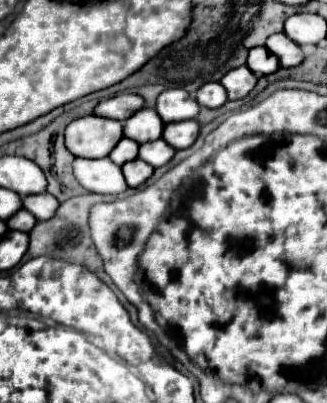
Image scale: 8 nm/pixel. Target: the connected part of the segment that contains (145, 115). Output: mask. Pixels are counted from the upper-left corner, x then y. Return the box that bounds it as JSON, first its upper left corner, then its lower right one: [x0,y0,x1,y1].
[124,106,164,144]

